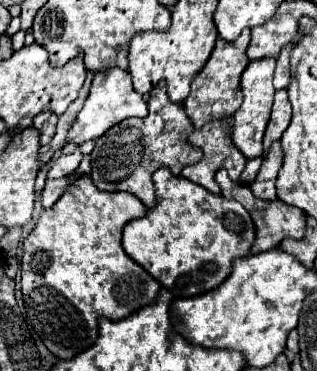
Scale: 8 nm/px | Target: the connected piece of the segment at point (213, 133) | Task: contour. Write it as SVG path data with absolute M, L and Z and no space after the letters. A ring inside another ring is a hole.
M230 116L218 118L218 120L210 120L210 122L204 124L200 130L194 130L194 132L190 134L190 142L192 142L194 146L202 148L204 156L202 156L202 160L200 160L198 164L186 166L186 168L182 170L182 176L188 178L188 180L192 180L192 182L196 182L196 184L200 184L200 186L204 186L204 188L210 190L212 194L220 194L220 186L218 186L216 180L214 180L214 174L216 174L218 168L226 168L228 174L230 174L230 178L232 178L232 180L238 180L240 174L242 174L242 170L244 170L244 166L246 166L246 158L244 158L242 152L234 146L234 142L232 142L232 138L230 138L230 130L232 130L232 118L230 118Z

